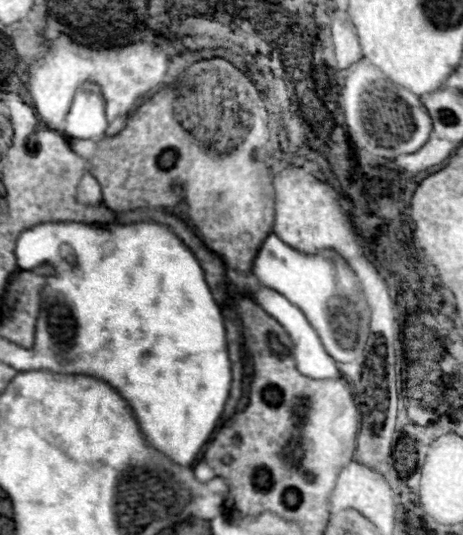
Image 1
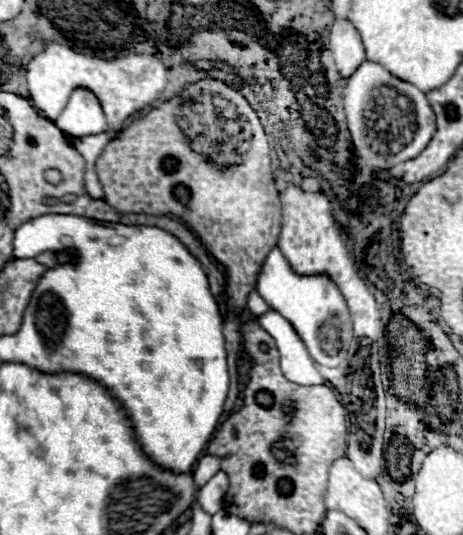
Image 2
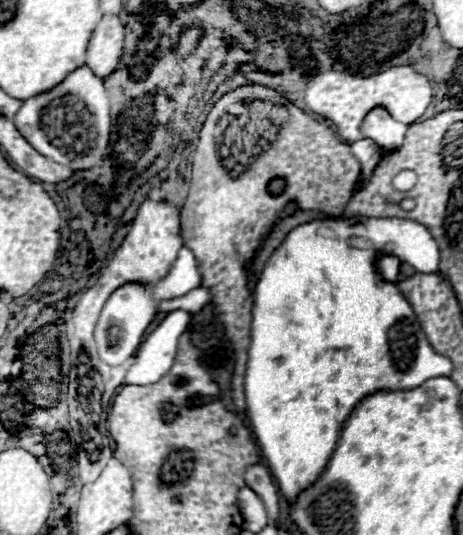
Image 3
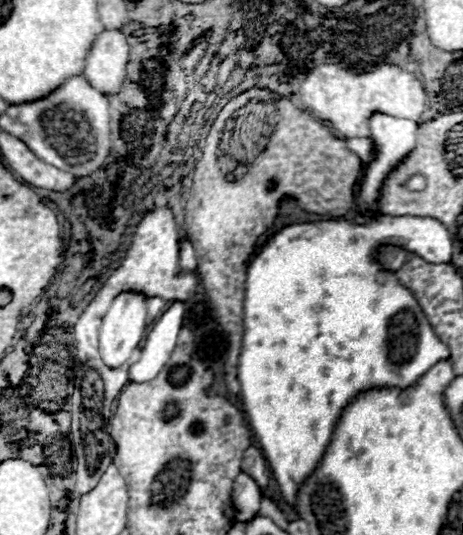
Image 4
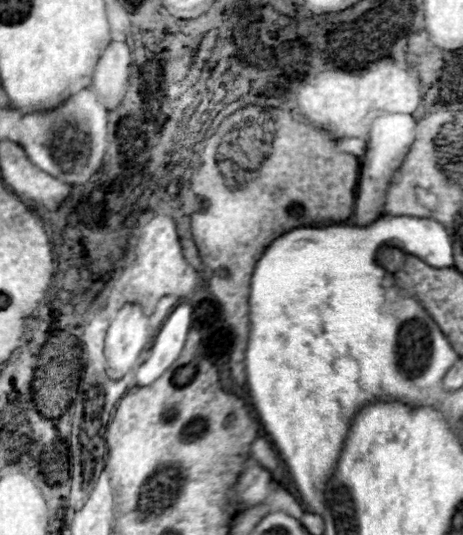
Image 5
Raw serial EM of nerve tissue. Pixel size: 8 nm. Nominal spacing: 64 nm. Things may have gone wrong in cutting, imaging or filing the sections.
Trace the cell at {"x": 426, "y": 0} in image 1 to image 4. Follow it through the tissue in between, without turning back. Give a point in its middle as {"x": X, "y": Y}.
{"x": 26, "y": 13}

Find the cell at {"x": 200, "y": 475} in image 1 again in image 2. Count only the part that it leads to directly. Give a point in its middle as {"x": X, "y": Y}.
{"x": 207, "y": 468}

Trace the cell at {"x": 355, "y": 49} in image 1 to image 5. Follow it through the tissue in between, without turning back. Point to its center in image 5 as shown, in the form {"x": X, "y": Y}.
{"x": 109, "y": 79}

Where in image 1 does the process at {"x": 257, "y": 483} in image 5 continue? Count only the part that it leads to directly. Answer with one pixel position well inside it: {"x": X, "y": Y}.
{"x": 87, "y": 488}

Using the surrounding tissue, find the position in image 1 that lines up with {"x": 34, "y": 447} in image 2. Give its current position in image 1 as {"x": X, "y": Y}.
{"x": 51, "y": 439}

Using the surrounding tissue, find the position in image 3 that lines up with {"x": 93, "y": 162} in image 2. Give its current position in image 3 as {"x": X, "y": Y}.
{"x": 365, "y": 162}

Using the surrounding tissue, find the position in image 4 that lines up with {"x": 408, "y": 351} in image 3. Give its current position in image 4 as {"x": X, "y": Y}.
{"x": 407, "y": 337}

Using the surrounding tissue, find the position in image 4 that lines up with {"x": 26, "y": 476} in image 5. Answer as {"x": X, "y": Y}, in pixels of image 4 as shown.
{"x": 28, "y": 468}

